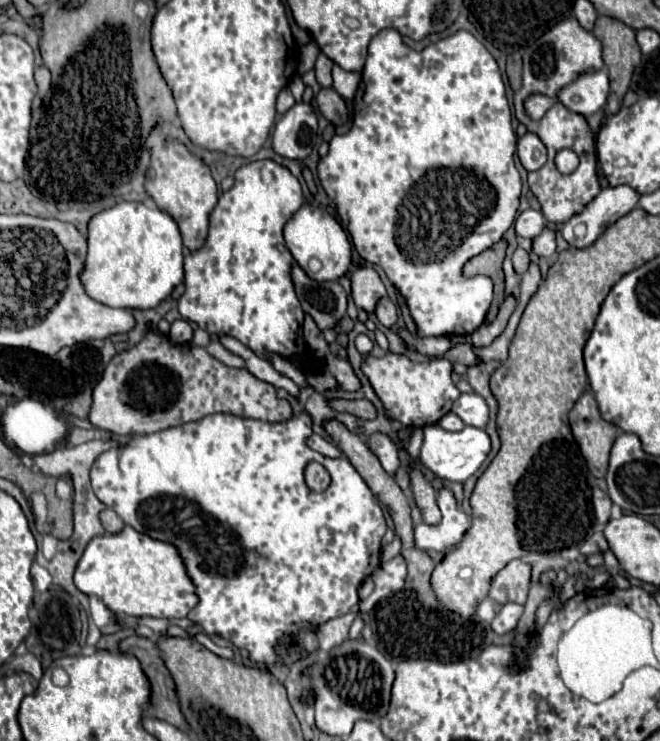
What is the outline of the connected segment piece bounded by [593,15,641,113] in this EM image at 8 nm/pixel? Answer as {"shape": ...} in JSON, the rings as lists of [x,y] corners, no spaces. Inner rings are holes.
{"shape":[[[597,17],[593,35],[603,45],[603,61],[609,69],[611,93],[605,105],[607,113],[615,113],[621,107],[623,95],[631,83],[635,65],[641,61],[641,51],[635,41],[635,29],[627,27],[623,21],[613,17]]]}

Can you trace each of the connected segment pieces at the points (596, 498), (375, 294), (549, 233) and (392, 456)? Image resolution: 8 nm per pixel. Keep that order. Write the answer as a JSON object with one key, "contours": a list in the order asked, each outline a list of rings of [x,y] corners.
{"contours":[[[[599,487],[593,488],[593,510],[596,521],[601,525],[607,523],[607,519],[611,519],[611,499],[605,491],[601,491]]],[[[371,265],[355,269],[351,277],[351,295],[359,309],[373,313],[379,299],[385,297],[385,285]]],[[[543,227],[543,231],[533,239],[533,253],[539,257],[551,257],[555,255],[555,231],[549,227]]],[[[375,433],[367,439],[367,445],[369,449],[379,457],[383,469],[389,473],[389,475],[395,475],[395,471],[399,469],[399,457],[397,457],[397,447],[389,441],[387,435],[381,435],[381,433]]]]}

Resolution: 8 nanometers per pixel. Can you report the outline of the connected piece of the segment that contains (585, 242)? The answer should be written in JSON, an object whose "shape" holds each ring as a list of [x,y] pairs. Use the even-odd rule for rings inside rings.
{"shape":[[[627,185],[607,187],[579,215],[571,217],[563,225],[561,235],[573,247],[589,247],[611,223],[615,223],[619,217],[623,217],[631,209],[635,209],[637,201],[639,201],[639,193]],[[579,223],[583,223],[587,227],[587,233],[581,239],[577,239],[573,235],[573,227]]]}

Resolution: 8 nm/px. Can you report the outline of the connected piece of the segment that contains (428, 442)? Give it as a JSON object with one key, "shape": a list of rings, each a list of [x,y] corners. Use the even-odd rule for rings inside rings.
{"shape":[[[429,425],[429,427],[425,427],[425,439],[423,439],[419,459],[421,459],[421,465],[425,469],[429,469],[435,477],[463,483],[467,477],[471,477],[481,467],[481,463],[485,461],[489,451],[491,451],[491,441],[483,429],[465,427],[463,431],[451,433],[439,425]]]}

